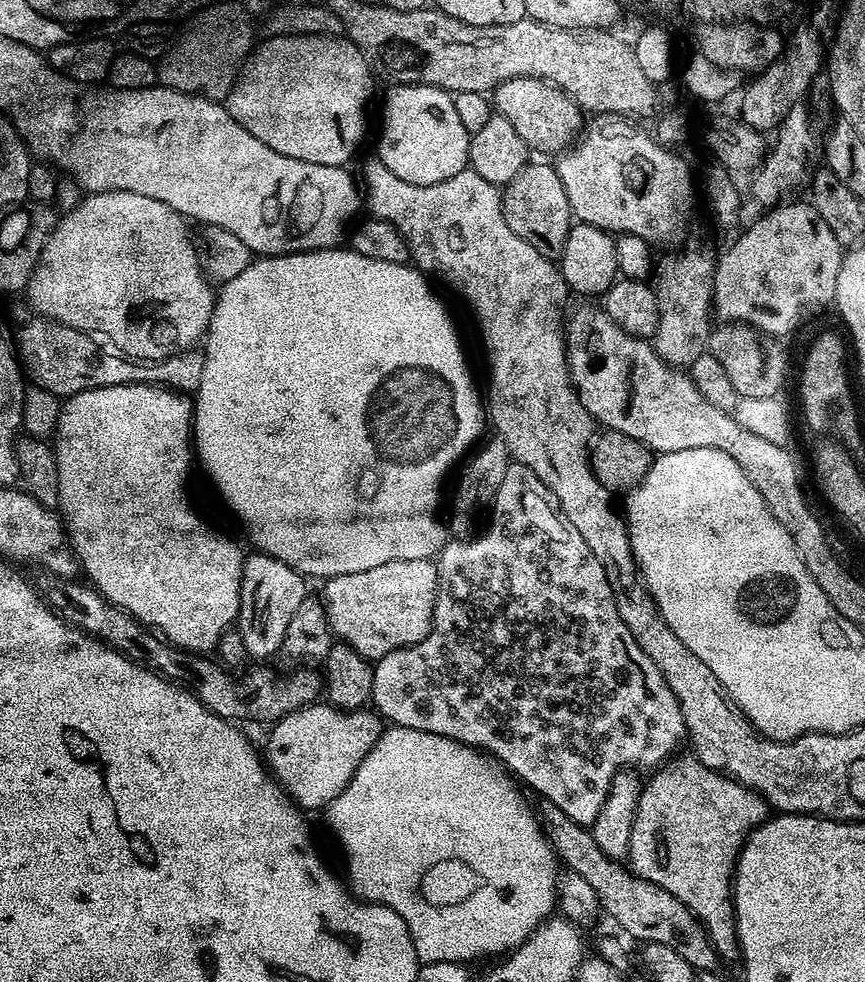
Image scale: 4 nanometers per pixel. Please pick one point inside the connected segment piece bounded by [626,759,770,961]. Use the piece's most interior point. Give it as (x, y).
(692, 821)

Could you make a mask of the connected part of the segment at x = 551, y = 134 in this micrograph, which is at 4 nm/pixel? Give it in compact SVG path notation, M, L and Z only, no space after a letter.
M534 77L510 78L496 87L490 99L498 115L514 126L518 136L533 151L555 154L565 151L580 134L584 124L581 107L567 93Z

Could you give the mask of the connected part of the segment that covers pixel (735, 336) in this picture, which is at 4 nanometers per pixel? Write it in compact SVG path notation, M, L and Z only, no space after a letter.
M728 326L725 332L713 331L710 336L710 351L718 362L722 362L722 370L734 386L737 397L774 398L783 393L784 379L788 376L788 356L779 339L769 339L768 352L760 345L761 337L755 331L744 326Z

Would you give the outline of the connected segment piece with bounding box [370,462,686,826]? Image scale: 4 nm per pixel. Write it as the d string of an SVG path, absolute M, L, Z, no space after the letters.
M512 462L499 476L500 486L495 487L494 499L490 504L492 525L485 530L484 537L474 541L472 545L449 543L439 553L440 593L436 596L432 633L415 648L402 648L375 663L372 669L370 704L389 725L438 734L445 736L447 740L458 740L491 754L517 781L525 780L537 792L537 797L554 803L574 822L591 826L607 800L612 780L617 773L627 768L656 770L671 757L668 755L679 746L680 739L685 739L686 736L684 715L658 666L654 666L652 659L642 651L630 634L626 622L622 622L602 562L598 562L594 550L586 546L586 538L578 534L574 522L565 518L538 474L534 474L530 466Z

